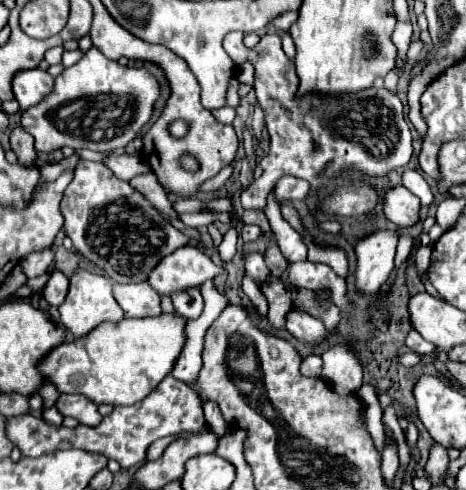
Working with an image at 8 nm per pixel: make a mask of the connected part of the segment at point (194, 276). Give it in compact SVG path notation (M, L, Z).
M181 246L177 252L161 258L161 262L149 274L149 284L159 294L171 294L175 290L199 286L209 278L215 278L221 272L203 250L197 246Z

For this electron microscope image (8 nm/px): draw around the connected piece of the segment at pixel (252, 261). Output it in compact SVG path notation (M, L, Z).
M249 252L245 256L245 272L257 282L257 284L263 284L267 280L267 276L271 274L269 268L265 266L265 260L263 260L263 254L261 252Z

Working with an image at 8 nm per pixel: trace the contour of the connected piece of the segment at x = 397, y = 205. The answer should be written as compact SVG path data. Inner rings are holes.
M395 186L385 194L383 212L397 228L409 228L419 222L419 200L405 186Z

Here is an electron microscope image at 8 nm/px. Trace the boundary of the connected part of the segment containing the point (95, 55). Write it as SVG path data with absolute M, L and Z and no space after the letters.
M91 46L77 64L55 78L45 102L21 114L21 126L35 138L37 152L53 152L63 146L99 152L115 150L127 146L151 120L157 96L159 84L145 68L121 66Z

